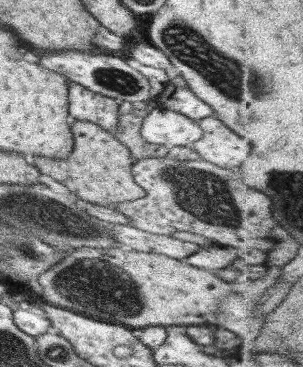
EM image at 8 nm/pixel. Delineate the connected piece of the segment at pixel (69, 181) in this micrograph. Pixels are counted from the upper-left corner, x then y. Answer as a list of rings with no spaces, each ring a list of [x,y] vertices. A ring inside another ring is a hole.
[[[71,120],[70,125],[75,141],[72,154],[66,159],[36,156],[35,164],[40,173],[64,184],[79,200],[101,206],[111,207],[114,203],[134,201],[146,195],[131,172],[134,163],[131,151],[120,140],[94,123]]]

